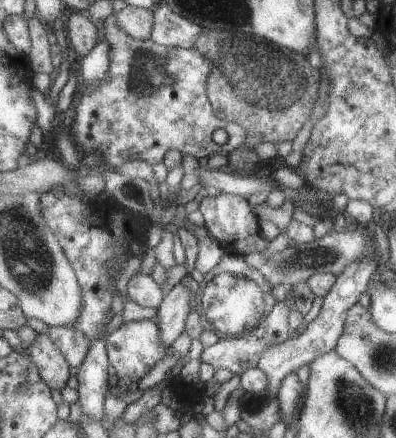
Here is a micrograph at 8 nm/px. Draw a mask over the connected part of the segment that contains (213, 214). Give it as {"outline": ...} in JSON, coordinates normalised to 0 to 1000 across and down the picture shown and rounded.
{"outline":[[[558,441],[540,450],[500,450],[500,461],[505,489],[515,495],[510,525],[520,525],[535,546],[551,548],[551,557],[571,575],[616,587],[631,575],[662,575],[672,562],[679,562],[677,548],[657,539],[649,495],[636,486],[634,470],[614,450]]]}

